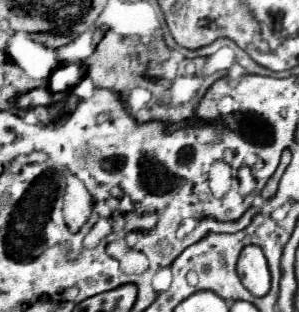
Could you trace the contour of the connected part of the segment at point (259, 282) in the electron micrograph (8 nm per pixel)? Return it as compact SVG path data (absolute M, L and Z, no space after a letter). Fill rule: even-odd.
M245 245L239 253L237 261L237 273L241 277L241 283L253 293L253 295L265 295L271 287L271 277L267 269L267 259L257 245Z

